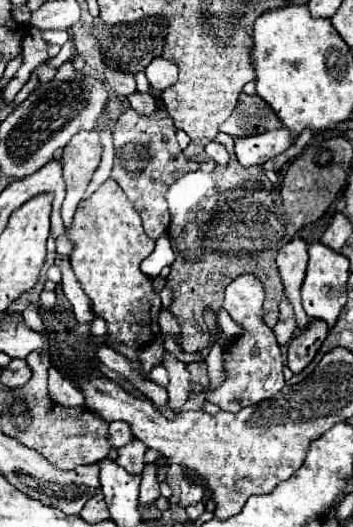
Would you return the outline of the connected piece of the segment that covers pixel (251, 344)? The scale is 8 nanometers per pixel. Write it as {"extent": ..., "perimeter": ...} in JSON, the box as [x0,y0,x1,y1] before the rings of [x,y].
{"extent":[205,274,285,414],"perimeter":[[[243,274],[225,288],[223,308],[243,328],[243,334],[225,346],[225,380],[221,386],[209,388],[205,394],[207,402],[217,404],[225,412],[235,414],[245,406],[253,406],[275,396],[285,386],[281,348],[273,330],[263,322],[263,300],[263,286],[253,274]]]}

